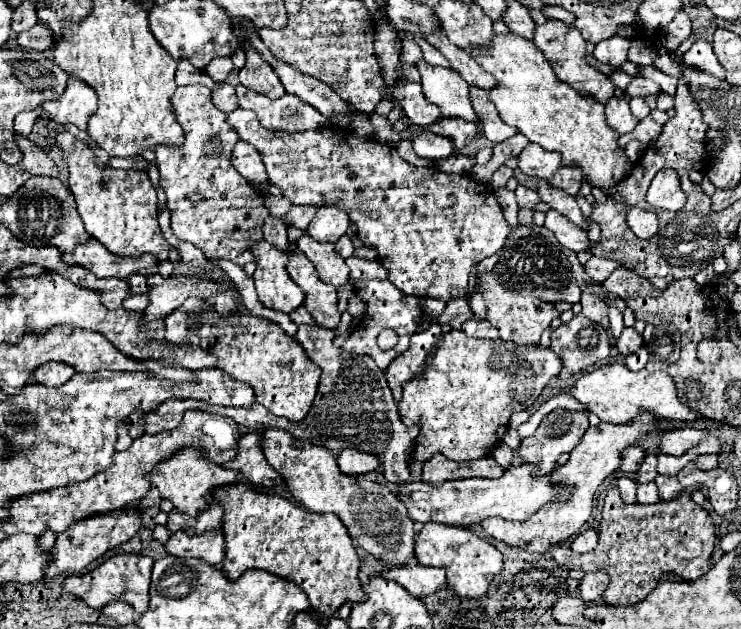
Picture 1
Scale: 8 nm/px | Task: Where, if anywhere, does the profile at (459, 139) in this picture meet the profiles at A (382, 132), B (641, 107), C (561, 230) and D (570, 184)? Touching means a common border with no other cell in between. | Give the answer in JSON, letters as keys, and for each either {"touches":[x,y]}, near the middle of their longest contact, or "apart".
{"A":"apart","B":"apart","C":"apart","D":"apart"}

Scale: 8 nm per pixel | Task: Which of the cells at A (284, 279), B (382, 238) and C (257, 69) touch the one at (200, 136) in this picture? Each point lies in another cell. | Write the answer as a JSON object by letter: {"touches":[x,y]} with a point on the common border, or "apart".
{"A":{"touches":[251,251]},"B":{"touches":[232,126]},"C":"apart"}

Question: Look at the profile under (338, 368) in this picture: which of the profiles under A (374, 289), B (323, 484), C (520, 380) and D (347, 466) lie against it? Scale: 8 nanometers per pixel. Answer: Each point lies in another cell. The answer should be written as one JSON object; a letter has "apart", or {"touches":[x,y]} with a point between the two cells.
{"A":{"touches":[366,355]},"B":{"touches":[295,437]},"C":{"touches":[399,416]},"D":{"touches":[365,452]}}

